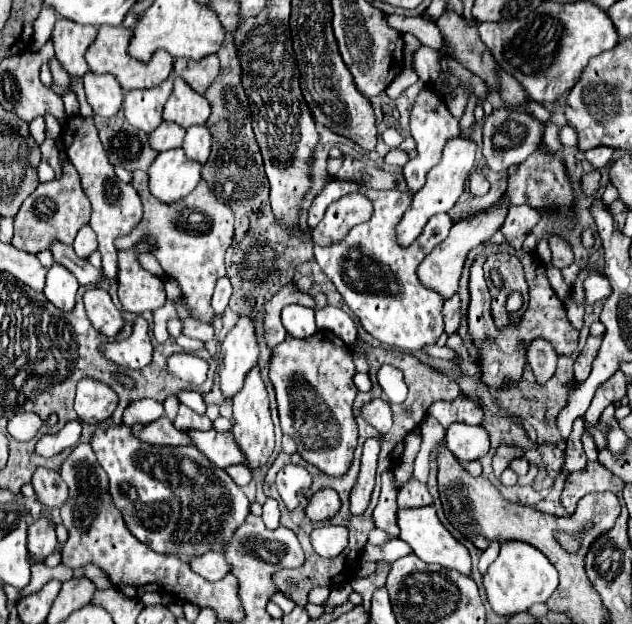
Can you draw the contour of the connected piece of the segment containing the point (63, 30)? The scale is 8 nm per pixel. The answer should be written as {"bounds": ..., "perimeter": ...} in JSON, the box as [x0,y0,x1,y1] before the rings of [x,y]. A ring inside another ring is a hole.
{"bounds":[52,17,98,77],"perimeter":[[[58,17],[52,33],[58,61],[66,67],[70,77],[82,77],[90,67],[84,59],[86,49],[94,43],[98,29],[92,25],[80,25],[66,17]]]}

